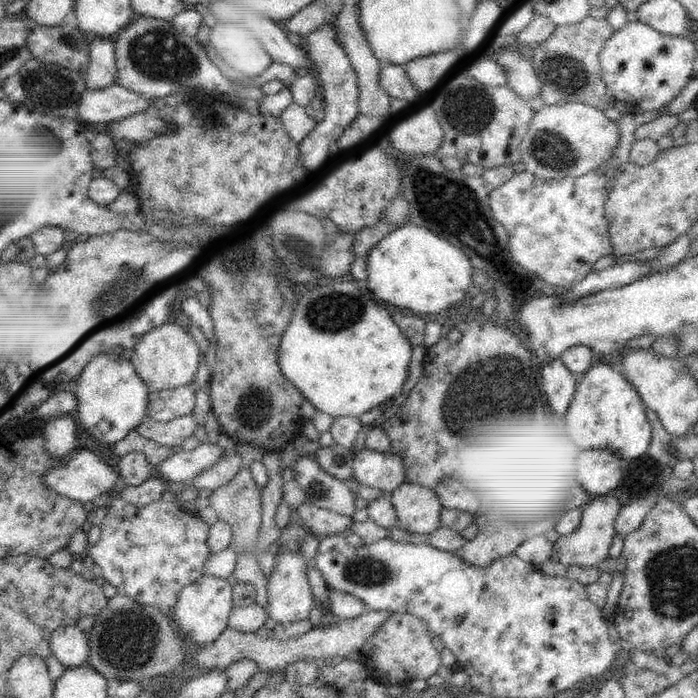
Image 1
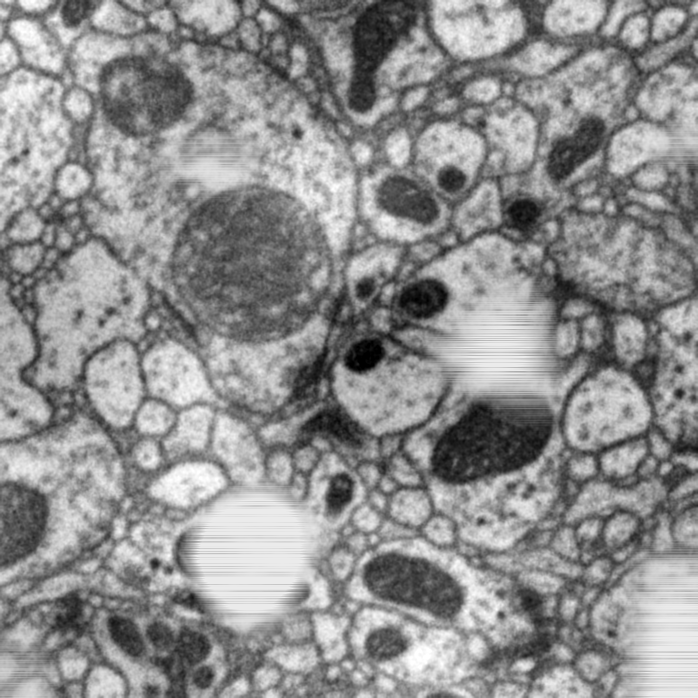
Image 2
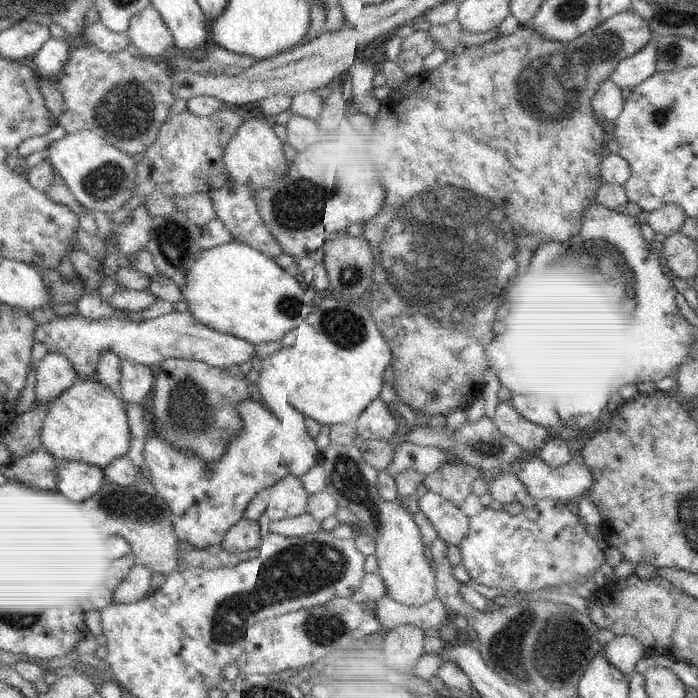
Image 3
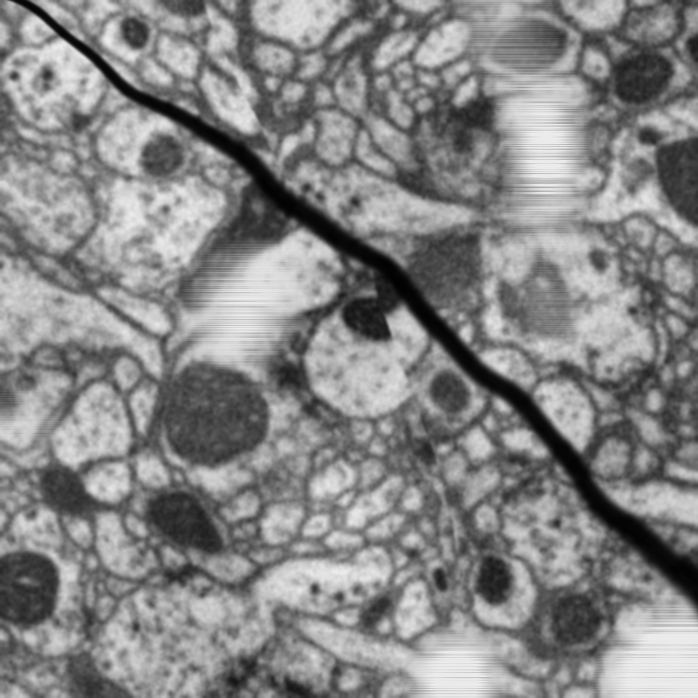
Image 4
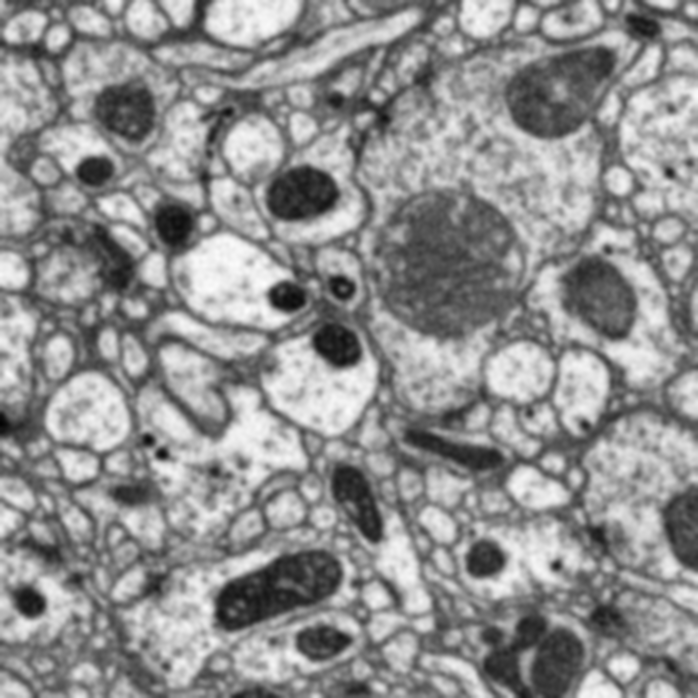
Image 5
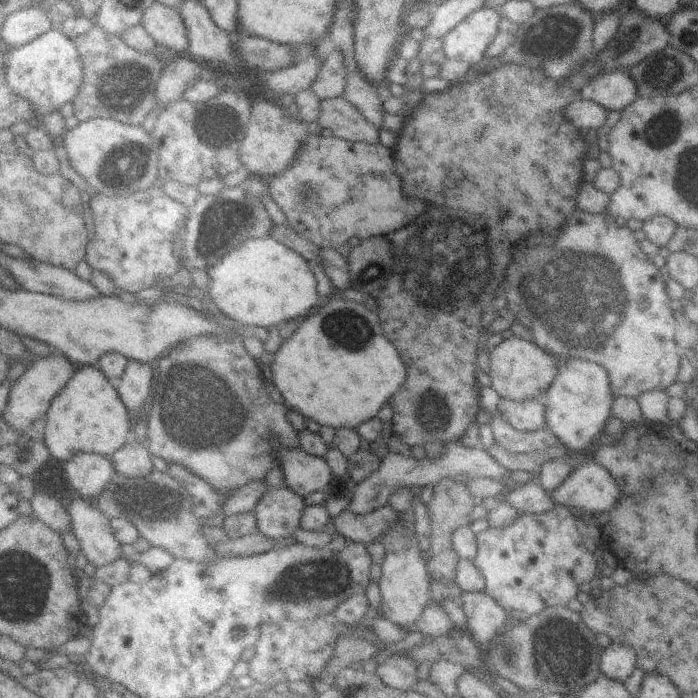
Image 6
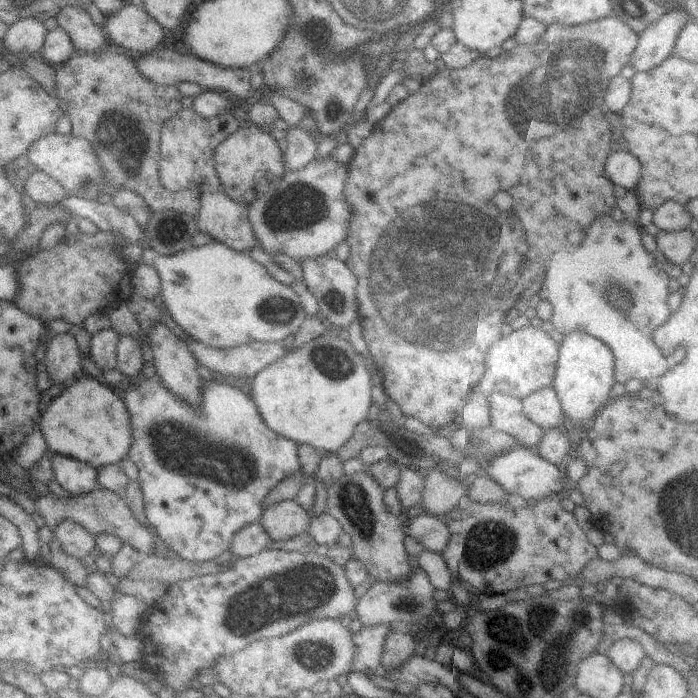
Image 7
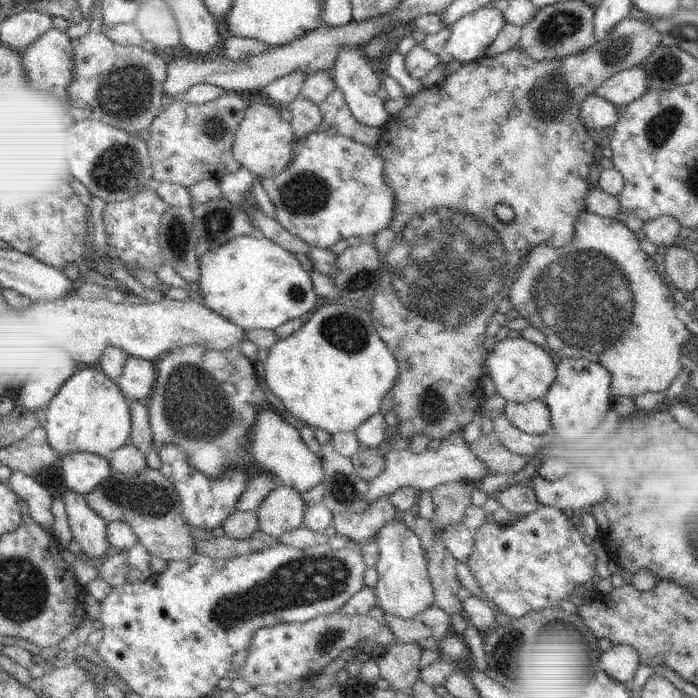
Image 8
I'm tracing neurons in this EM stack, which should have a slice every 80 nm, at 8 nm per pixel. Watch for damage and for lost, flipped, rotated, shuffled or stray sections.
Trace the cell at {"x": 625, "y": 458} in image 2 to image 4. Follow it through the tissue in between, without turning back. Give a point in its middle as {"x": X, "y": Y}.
{"x": 108, "y": 483}

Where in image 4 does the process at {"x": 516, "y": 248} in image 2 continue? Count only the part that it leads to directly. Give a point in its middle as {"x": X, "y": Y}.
{"x": 300, "y": 273}

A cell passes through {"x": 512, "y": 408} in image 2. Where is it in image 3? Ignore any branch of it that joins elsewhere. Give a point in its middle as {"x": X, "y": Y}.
{"x": 204, "y": 502}

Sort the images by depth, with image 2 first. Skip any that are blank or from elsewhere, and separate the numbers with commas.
2, 7, 5, 3, 8, 6, 1, 4

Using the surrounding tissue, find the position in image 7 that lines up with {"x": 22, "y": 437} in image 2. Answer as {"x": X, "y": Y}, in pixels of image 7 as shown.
{"x": 677, "y": 425}

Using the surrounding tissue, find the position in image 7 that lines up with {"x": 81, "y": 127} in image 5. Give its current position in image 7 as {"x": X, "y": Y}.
{"x": 79, "y": 139}

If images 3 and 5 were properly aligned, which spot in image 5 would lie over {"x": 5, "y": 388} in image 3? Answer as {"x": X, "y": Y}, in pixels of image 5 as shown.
{"x": 7, "y": 377}

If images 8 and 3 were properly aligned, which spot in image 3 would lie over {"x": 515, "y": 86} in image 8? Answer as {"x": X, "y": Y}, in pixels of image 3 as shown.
{"x": 517, "y": 75}

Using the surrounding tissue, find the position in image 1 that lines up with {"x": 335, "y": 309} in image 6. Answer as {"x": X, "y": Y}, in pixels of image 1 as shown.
{"x": 351, "y": 296}

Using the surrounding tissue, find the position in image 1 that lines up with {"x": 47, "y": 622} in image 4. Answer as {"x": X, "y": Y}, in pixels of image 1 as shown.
{"x": 657, "y": 614}

